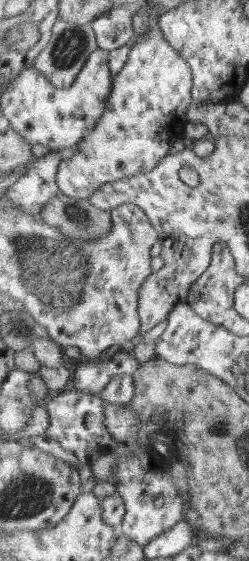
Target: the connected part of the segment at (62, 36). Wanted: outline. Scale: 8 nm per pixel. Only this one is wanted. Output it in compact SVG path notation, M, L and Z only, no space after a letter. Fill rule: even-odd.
M59 20L53 27L52 40L35 58L34 66L46 74L55 86L71 87L85 66L87 59L99 48L92 23L79 25L77 22Z

